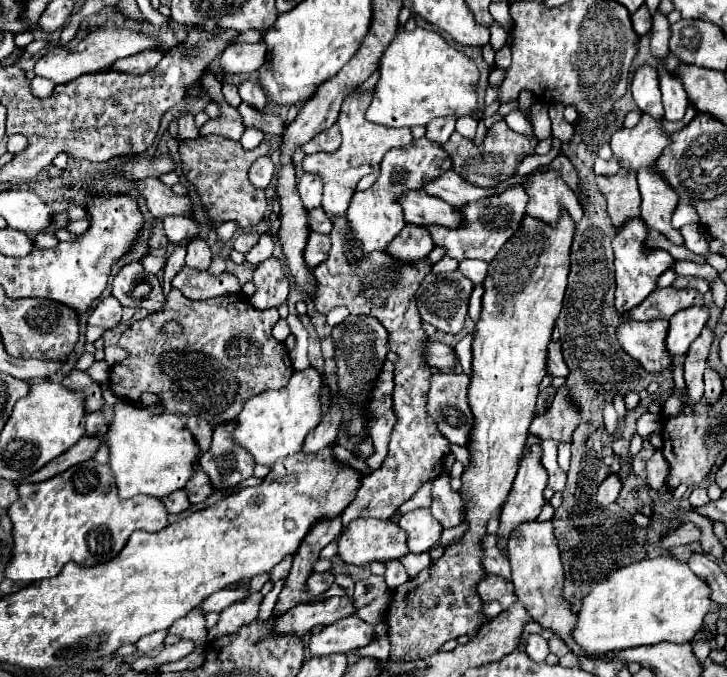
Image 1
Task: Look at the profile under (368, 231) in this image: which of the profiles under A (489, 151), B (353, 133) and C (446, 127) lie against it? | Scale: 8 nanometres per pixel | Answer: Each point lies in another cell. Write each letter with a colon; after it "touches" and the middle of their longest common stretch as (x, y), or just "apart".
A: touches (448, 155)
B: touches (394, 148)
C: touches (432, 141)

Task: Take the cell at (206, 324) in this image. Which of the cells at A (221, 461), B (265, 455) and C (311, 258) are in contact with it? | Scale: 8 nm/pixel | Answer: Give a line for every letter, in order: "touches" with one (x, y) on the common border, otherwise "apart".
A: touches (224, 423)
B: touches (261, 393)
C: apart

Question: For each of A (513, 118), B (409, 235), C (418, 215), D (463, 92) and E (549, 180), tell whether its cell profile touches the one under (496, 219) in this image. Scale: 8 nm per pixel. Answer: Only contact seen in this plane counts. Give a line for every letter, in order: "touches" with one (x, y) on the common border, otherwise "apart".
A: apart
B: touches (430, 236)
C: touches (450, 228)
D: apart
E: touches (527, 197)

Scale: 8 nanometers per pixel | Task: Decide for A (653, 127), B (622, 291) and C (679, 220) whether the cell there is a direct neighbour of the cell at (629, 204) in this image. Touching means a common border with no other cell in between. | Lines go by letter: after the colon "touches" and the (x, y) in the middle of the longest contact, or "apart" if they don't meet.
A: touches (628, 169)
B: touches (628, 220)
C: apart

